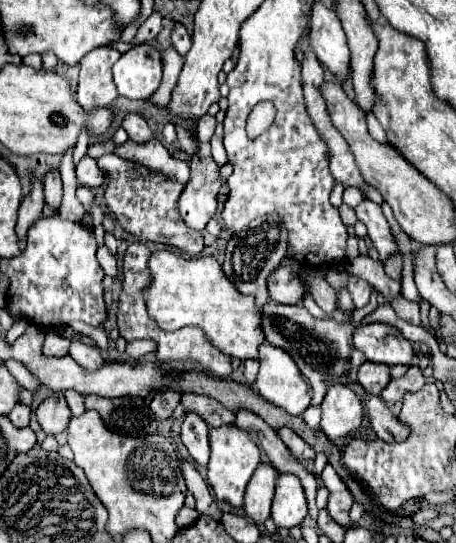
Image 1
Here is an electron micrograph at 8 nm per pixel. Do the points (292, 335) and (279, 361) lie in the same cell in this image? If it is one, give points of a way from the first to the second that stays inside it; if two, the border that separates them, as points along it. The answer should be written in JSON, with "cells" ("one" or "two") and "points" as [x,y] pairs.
{"cells":"two","points":[[266,343],[281,348],[281,350],[289,354],[298,366],[300,373],[307,377],[308,383],[312,386],[311,405]]}

